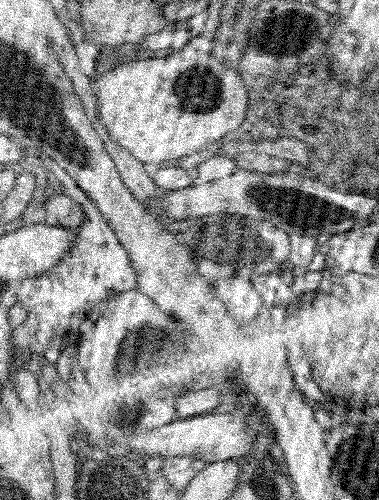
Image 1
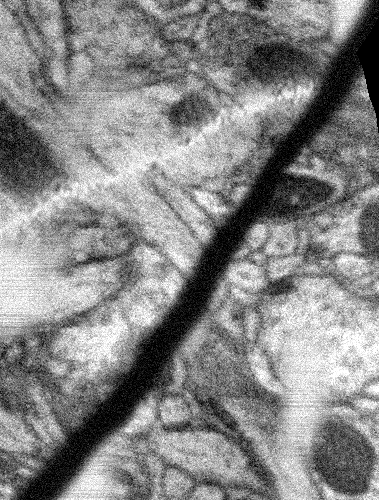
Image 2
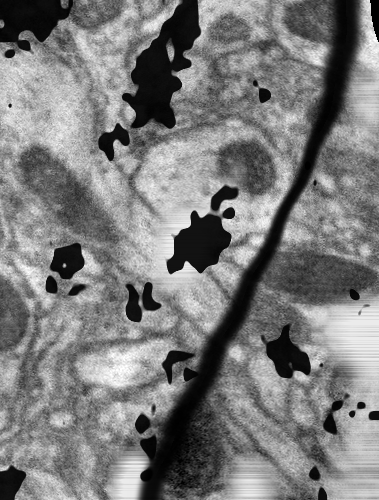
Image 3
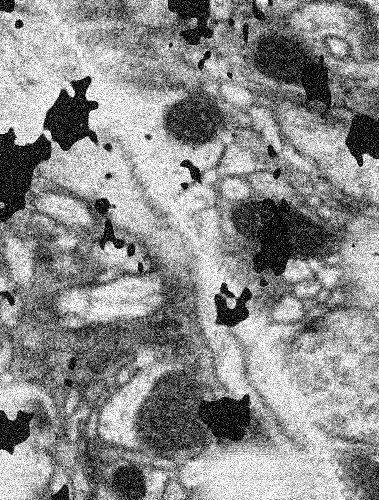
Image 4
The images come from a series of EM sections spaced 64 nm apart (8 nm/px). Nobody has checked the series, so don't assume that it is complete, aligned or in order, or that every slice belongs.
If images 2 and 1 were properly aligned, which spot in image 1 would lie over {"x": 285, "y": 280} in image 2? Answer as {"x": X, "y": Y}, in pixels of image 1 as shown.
{"x": 306, "y": 295}

